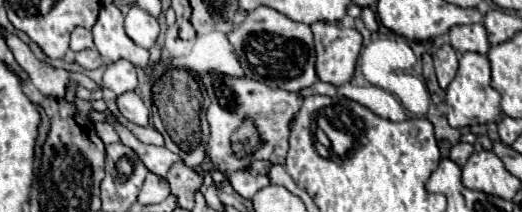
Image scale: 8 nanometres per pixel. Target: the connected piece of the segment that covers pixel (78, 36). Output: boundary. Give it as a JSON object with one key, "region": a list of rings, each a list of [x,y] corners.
{"region":[[[77,27],[73,33],[71,33],[71,51],[83,51],[83,49],[93,49],[93,35],[91,31],[83,29],[83,27]]]}

